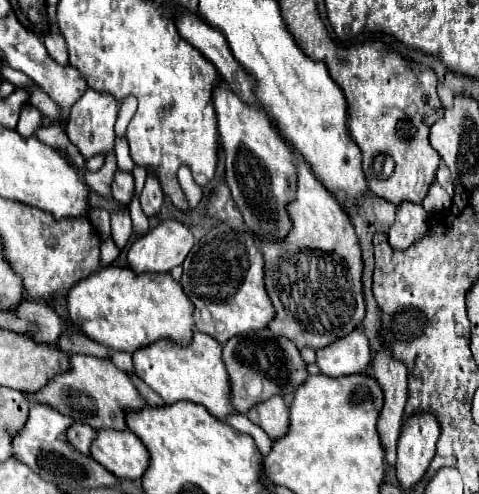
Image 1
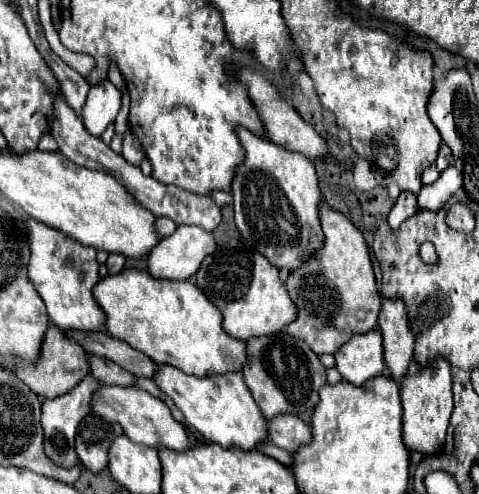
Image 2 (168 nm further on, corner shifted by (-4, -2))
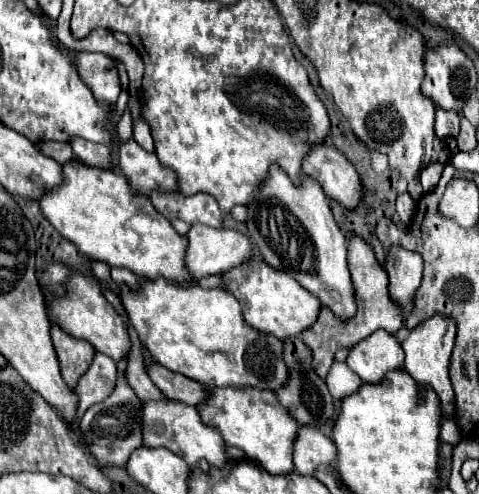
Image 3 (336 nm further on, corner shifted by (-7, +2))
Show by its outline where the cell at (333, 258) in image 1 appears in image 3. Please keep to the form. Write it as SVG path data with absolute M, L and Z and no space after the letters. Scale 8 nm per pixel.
M357 235L349 237L347 243L349 243L349 271L351 271L351 279L355 283L357 315L347 325L343 325L341 321L337 321L333 317L333 313L327 307L323 307L321 313L319 313L319 319L315 321L315 325L309 327L309 329L305 329L301 333L303 343L311 349L315 375L319 375L319 379L323 379L323 381L327 377L327 371L329 371L329 367L333 363L333 355L335 355L337 349L341 349L341 347L353 347L355 343L359 343L361 339L369 337L377 329L385 329L387 333L395 335L403 327L403 323L405 323L403 309L391 299L389 289L387 289L387 285L389 285L387 273L377 263L373 249L361 237L357 237Z

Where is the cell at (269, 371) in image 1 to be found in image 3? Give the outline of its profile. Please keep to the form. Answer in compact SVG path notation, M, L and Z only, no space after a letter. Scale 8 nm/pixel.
M301 337L285 339L283 359L289 367L289 383L277 391L277 399L297 419L299 425L311 425L311 427L323 431L325 435L331 435L331 429L333 429L335 417L337 417L337 407L335 407L335 401L333 401L325 381L321 381L313 373L313 369L311 369L311 351L305 347Z

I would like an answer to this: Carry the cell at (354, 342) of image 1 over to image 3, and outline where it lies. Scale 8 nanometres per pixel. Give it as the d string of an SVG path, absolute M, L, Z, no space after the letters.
M379 329L351 349L347 365L365 383L379 383L385 373L403 367L403 349L393 335Z

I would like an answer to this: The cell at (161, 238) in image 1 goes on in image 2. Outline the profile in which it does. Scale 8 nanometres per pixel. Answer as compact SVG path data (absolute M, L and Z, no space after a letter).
M178 225L170 237L160 239L150 251L148 273L156 279L188 279L214 249L212 233L192 225Z

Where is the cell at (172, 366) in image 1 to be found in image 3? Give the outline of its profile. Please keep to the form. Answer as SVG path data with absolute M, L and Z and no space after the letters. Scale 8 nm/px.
M217 387L211 391L201 407L199 415L205 425L211 425L221 431L227 445L239 447L253 459L259 467L263 467L271 475L289 475L295 471L293 465L293 445L299 433L299 423L279 405L279 399L273 391L259 391L259 389L229 389Z

